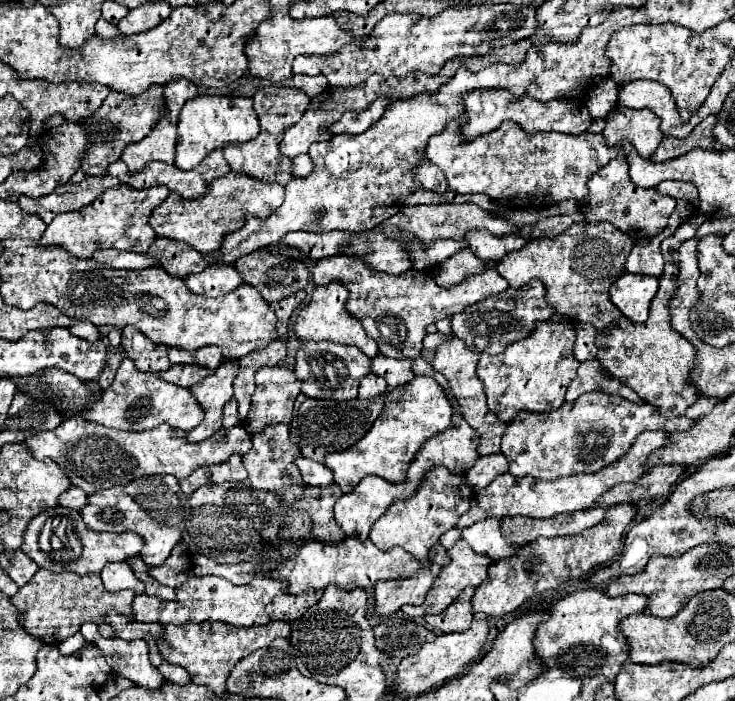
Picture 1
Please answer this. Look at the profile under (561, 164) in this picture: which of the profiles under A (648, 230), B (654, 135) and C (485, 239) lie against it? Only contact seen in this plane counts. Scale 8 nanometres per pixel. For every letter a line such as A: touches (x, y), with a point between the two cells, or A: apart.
A: touches (595, 172)
B: touches (605, 142)
C: apart

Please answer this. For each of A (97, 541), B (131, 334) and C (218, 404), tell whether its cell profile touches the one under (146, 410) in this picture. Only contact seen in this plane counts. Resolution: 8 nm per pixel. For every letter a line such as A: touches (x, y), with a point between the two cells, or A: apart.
A: apart
B: touches (137, 367)
C: touches (200, 405)

